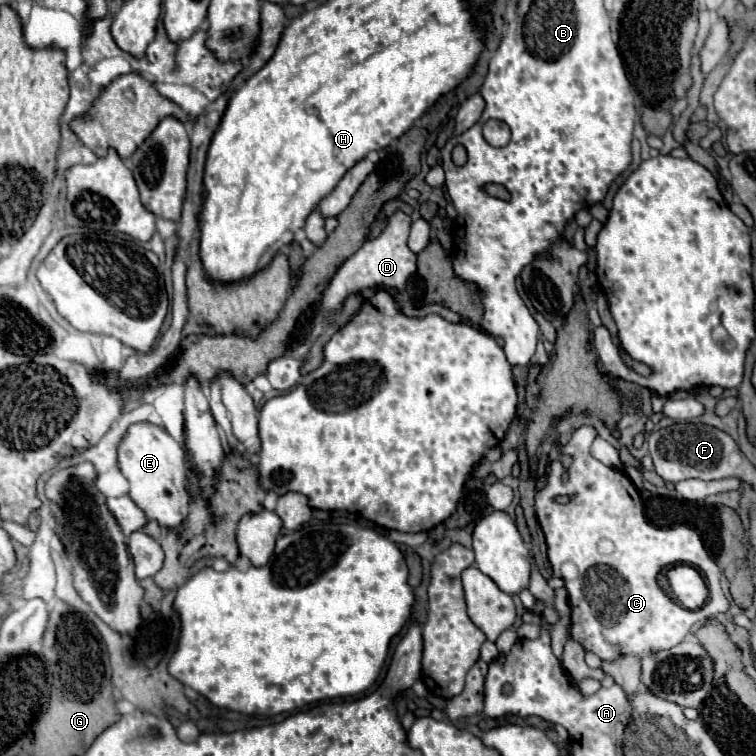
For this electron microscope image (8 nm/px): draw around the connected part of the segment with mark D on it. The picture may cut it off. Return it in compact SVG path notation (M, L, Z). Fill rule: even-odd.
M403 213L403 219L389 219L383 233L365 243L361 249L357 249L341 267L339 273L329 281L327 289L323 291L323 309L327 313L341 311L345 299L353 293L359 293L363 289L397 289L403 291L407 279L415 273L415 261L417 255L407 247L411 217Z

